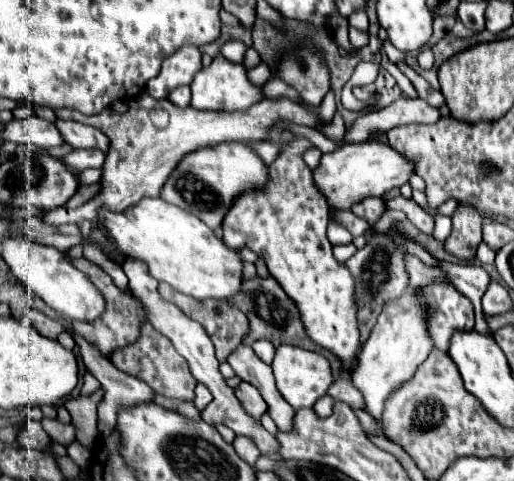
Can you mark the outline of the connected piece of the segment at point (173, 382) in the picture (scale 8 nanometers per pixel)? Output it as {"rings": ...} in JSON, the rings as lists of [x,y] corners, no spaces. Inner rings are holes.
{"rings":[[[151,323],[143,325],[141,329],[141,335],[135,343],[123,347],[123,349],[117,349],[111,353],[111,363],[129,373],[129,375],[135,375],[139,379],[143,379],[149,387],[153,387],[159,395],[165,395],[165,397],[173,397],[173,399],[182,399],[192,401],[195,398],[195,387],[197,381],[193,375],[189,372],[187,367],[187,361],[175,351],[173,343],[165,337],[165,335],[159,335],[159,331],[155,331],[151,327]]]}

